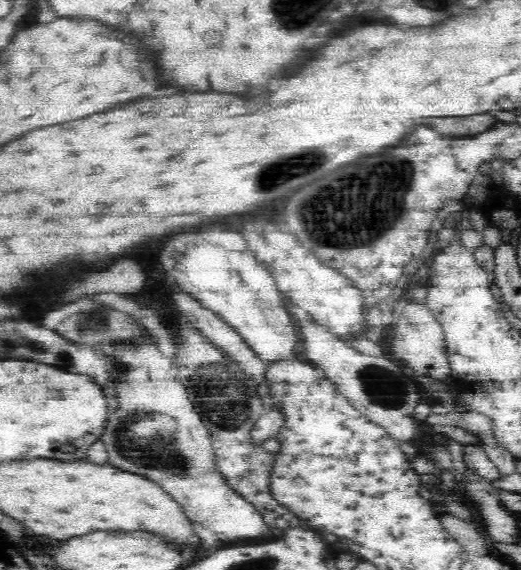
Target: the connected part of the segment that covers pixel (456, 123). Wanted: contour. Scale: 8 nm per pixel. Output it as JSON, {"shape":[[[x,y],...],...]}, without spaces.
{"shape":[[[469,115],[463,119],[427,119],[427,127],[433,127],[445,135],[479,135],[491,129],[498,121],[493,115]]]}

